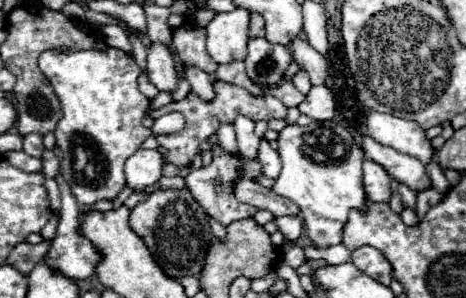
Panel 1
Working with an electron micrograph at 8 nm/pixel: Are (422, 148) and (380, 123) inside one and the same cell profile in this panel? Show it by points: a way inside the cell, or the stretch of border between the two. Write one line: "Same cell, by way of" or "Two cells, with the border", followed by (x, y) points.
Same cell, by way of (401, 141)

